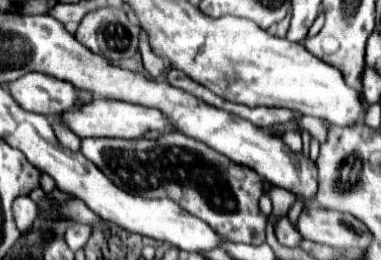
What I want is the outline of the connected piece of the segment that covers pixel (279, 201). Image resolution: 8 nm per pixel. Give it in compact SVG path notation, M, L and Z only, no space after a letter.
M271 187L271 201L273 201L273 219L271 223L277 223L281 217L285 217L291 209L291 205L297 201L297 195L289 193L287 189L281 187Z

